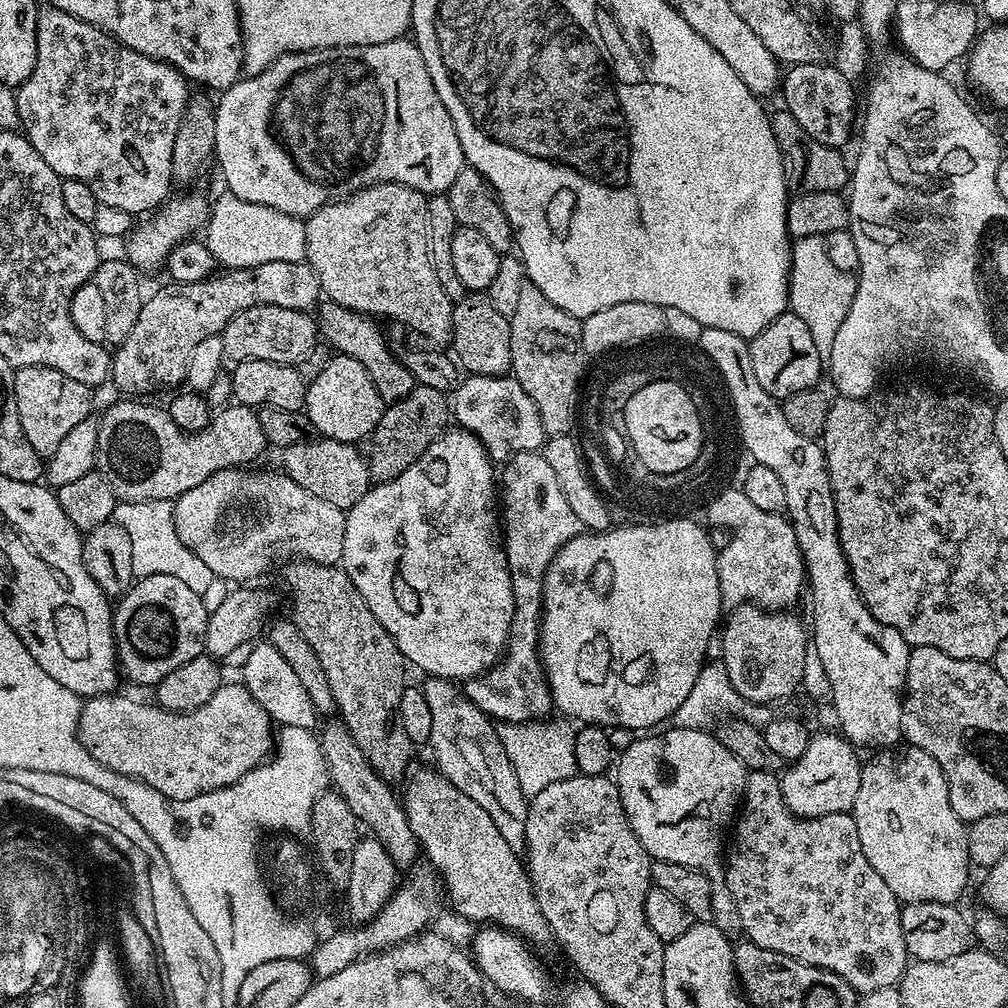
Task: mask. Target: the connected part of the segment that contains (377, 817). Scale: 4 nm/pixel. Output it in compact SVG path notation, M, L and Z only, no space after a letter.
M343 722L335 723L326 725L324 729L321 727L318 732L331 787L340 792L342 798L346 798L357 821L372 831L369 833L375 840L382 842L386 854L390 854L397 869L411 869L417 863L415 860L421 859L422 853L420 844L414 838L414 830L410 830L401 797L397 793L395 796L392 793L393 785L383 780L370 766L370 762L366 762L362 750L358 750L358 742L354 742L354 738L348 733L347 726Z

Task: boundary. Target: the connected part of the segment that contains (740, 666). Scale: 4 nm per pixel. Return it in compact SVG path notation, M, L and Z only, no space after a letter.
M740 604L731 609L723 621L722 662L726 666L726 674L730 674L730 686L734 686L748 704L772 706L775 700L784 700L801 691L802 668L810 636L805 621L803 624L792 614L788 610L770 612L757 604Z

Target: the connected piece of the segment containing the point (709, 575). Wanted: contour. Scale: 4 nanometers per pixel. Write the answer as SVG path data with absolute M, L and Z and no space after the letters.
M690 518L662 521L658 525L639 526L634 530L611 527L607 532L584 530L579 536L570 538L559 550L552 564L546 570L544 579L544 614L540 625L540 658L544 662L544 673L548 679L548 689L552 691L552 703L561 708L565 717L585 724L599 724L605 729L631 728L633 730L652 730L675 717L682 706L686 694L694 686L694 678L704 669L708 643L712 635L717 635L722 620L720 587L716 557L718 550L710 542L705 525L695 524Z

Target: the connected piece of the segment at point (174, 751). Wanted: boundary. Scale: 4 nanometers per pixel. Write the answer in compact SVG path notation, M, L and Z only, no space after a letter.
M221 683L210 702L189 712L167 712L155 703L143 704L140 700L120 695L94 696L81 703L78 729L80 745L102 766L123 776L141 780L171 800L189 800L219 788L228 788L273 755L272 720L245 690L243 683Z

